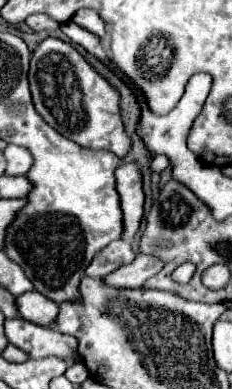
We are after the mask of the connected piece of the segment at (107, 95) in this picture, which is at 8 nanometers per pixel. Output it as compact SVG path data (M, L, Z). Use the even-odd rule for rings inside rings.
M45 38L35 48L31 58L29 84L35 110L63 136L85 148L111 150L119 158L129 152L131 142L119 116L119 94L85 62L85 58L69 42L59 38Z

